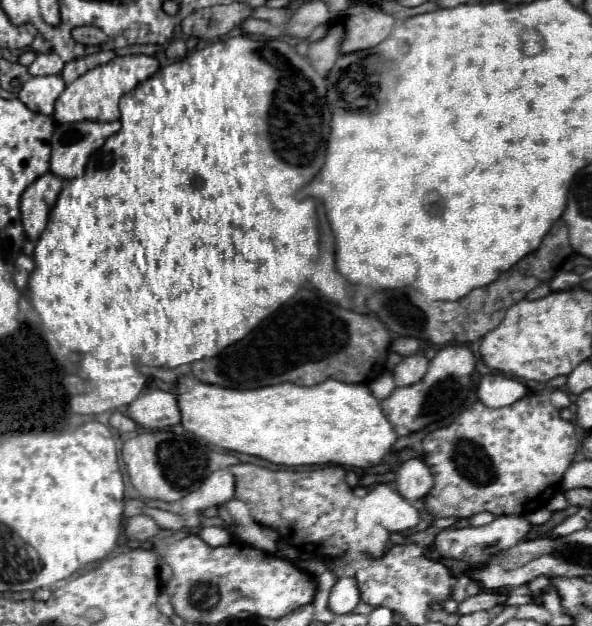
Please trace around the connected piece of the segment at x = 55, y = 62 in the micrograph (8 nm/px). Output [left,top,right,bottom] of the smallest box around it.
[28,52,64,76]

